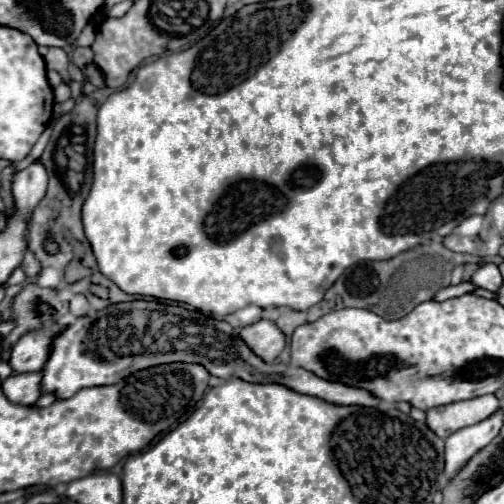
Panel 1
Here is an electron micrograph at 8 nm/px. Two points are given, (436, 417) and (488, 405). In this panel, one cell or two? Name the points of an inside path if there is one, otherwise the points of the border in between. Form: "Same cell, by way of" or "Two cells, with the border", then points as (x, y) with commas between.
Same cell, by way of (460, 417)

